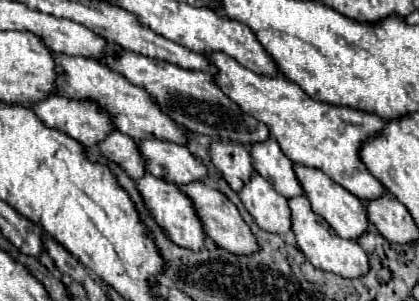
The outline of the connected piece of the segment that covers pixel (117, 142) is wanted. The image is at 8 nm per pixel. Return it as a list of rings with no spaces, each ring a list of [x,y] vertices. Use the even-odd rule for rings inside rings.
[[[116,130],[106,140],[98,142],[94,148],[88,148],[90,154],[94,150],[98,150],[102,156],[114,160],[116,164],[120,164],[126,170],[126,174],[132,178],[142,178],[142,174],[146,172],[146,164],[142,162],[138,144],[128,134],[122,134]]]

